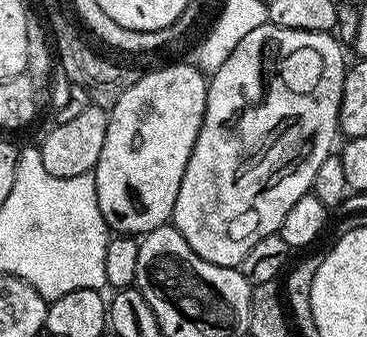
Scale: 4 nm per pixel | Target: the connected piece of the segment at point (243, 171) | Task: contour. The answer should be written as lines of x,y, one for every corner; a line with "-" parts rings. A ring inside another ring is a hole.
271,23
262,27
254,27
234,51
230,51
230,59
222,63
216,72
211,74
208,81
208,94
206,95
206,111
204,112
204,122
198,131
198,139
192,148
190,159
186,163
186,171
179,174
178,182
180,186
174,190
176,202
171,220
174,222
176,230
194,247
202,259
206,259
215,265
230,265
238,267
242,259
258,243
258,239
266,239
266,235
279,230
282,219
286,219
286,211
298,203
308,194
314,183
314,175
318,175
318,166
322,159
326,159
333,152
332,144
338,138
340,127
340,104
342,103
342,87
344,86
344,74
346,72
346,60
344,61
345,46
336,40
332,33
319,33
318,31
294,31
290,27
278,27

